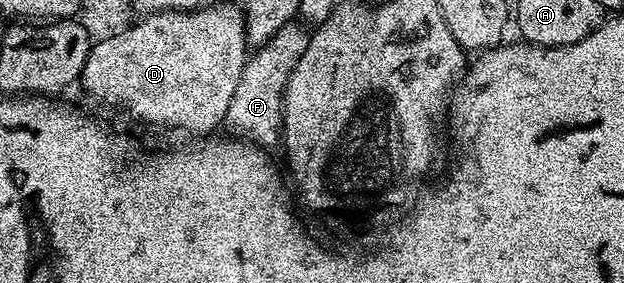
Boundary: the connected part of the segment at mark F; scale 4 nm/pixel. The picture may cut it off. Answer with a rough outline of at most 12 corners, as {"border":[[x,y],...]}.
{"border":[[299,23],[255,49],[225,125],[278,144],[288,78],[307,49]]}

